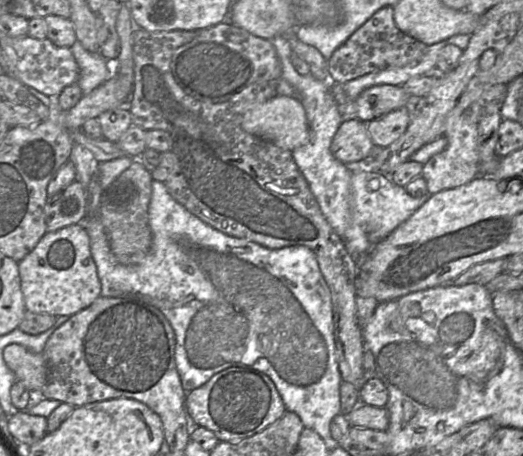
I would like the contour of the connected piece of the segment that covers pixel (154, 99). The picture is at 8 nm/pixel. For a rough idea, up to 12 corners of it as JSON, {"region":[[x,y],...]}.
{"region":[[135,29],[132,125],[171,136],[172,198],[224,234],[314,252],[341,378],[365,383],[356,261],[284,150],[171,74],[197,31]]}

